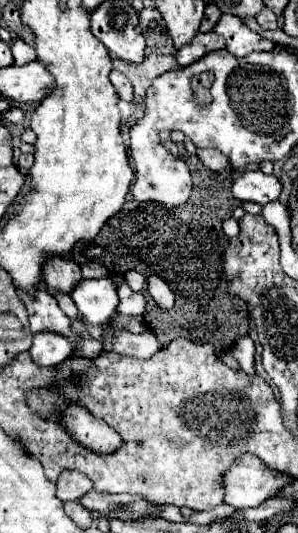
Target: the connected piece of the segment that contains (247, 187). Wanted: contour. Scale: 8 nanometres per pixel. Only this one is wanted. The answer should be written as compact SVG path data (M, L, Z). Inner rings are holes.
M243 171L233 183L231 191L239 201L255 201L265 205L279 197L281 181L275 175L265 175L261 171Z

